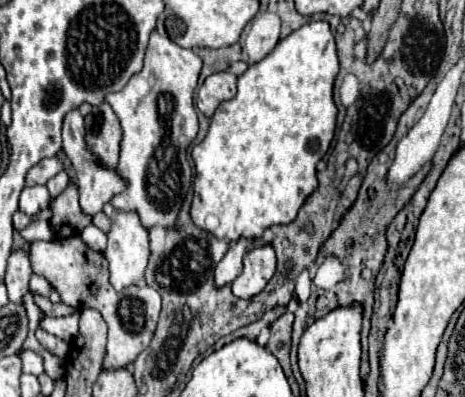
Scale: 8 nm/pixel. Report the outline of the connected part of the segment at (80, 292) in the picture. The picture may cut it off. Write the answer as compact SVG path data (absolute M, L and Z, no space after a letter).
M80 235L70 239L34 241L30 245L30 261L34 265L34 273L44 275L60 293L62 303L74 309L94 307L100 311L108 323L108 353L104 359L104 369L126 367L138 357L142 349L146 349L146 345L150 345L162 307L160 293L146 283L116 291L108 281L108 261L104 253L86 245Z

